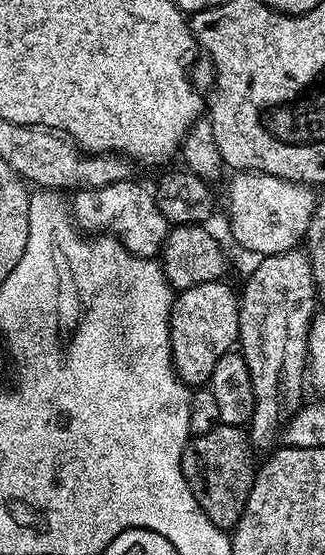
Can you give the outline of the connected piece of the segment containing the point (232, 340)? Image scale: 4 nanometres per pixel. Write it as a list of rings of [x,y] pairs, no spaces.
[[[227,281],[207,282],[198,284],[189,290],[179,291],[172,303],[170,316],[170,348],[172,349],[172,363],[176,375],[189,388],[203,387],[210,380],[210,376],[217,366],[218,360],[226,356],[237,345],[240,337],[240,299],[237,291],[227,286]]]

